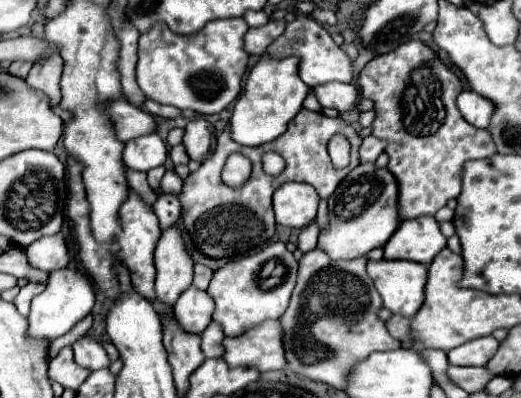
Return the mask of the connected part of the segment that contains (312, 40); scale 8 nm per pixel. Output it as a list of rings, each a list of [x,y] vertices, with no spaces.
[[[297,16],[291,24],[287,24],[285,32],[271,44],[271,48],[267,48],[267,54],[273,58],[285,58],[285,56],[301,58],[301,64],[299,64],[301,80],[309,84],[309,88],[315,88],[327,82],[351,82],[353,80],[353,60],[333,42],[329,32],[319,22],[307,16]]]

